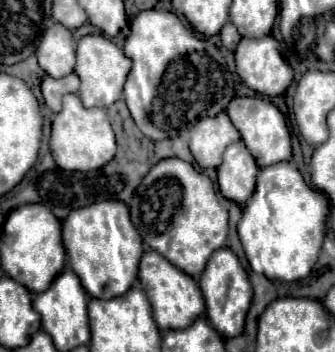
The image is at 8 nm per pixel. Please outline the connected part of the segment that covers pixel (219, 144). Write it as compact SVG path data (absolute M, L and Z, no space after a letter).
M222 111L216 117L200 119L190 131L190 151L200 167L218 167L222 153L230 143L240 141L240 133Z

